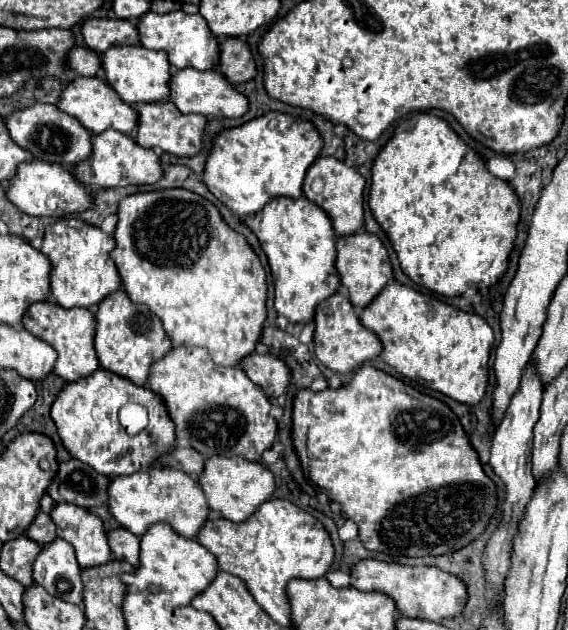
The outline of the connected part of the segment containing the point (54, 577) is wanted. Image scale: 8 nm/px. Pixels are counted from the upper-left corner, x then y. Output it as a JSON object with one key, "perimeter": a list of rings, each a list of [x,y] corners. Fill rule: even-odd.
{"perimeter":[[[54,540],[42,546],[40,556],[34,562],[34,580],[48,594],[82,606],[82,578],[80,564],[74,556],[74,548],[66,540]]]}

